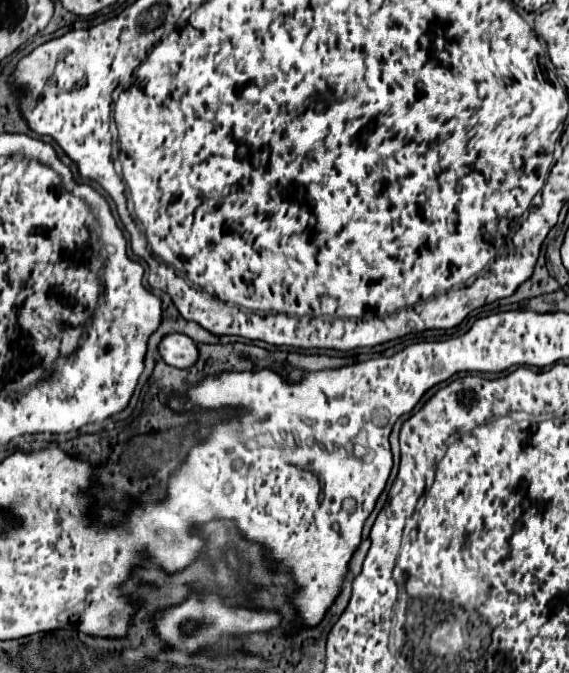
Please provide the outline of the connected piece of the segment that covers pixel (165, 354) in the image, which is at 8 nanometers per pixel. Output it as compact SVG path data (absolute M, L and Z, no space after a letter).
M165 335L159 343L159 355L171 367L191 367L197 359L197 345L187 335Z

